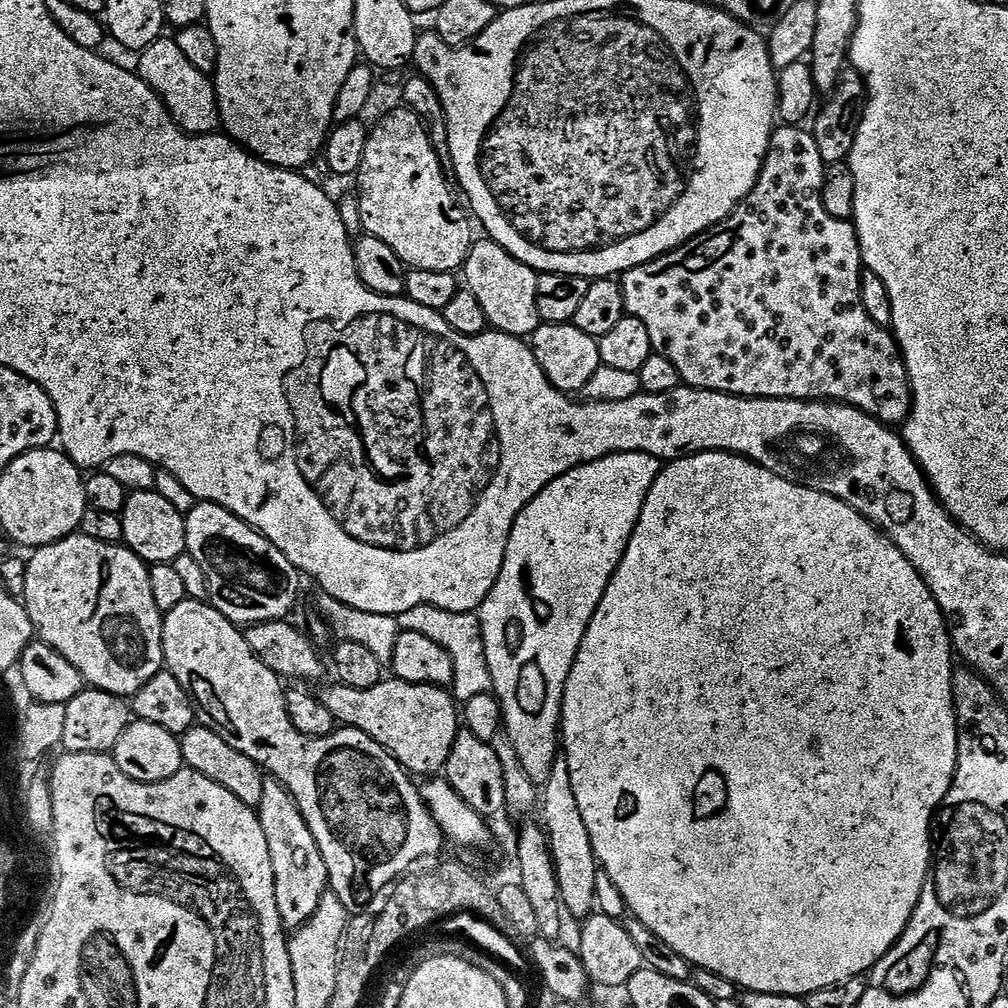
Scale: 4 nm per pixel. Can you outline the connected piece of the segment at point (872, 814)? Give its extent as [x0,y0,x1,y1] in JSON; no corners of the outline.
[560,452,958,994]

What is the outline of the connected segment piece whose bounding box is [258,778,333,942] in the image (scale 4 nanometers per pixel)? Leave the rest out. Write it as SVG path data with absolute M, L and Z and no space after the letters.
M265 779L258 815L264 821L266 842L274 858L274 906L285 938L294 942L307 931L328 897L333 895L326 854L322 854L318 838L314 838L310 826L306 826L306 818L302 818L298 802L294 802L290 790L286 790L282 782Z

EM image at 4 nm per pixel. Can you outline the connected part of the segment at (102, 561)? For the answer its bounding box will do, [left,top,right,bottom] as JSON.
[22,534,165,698]

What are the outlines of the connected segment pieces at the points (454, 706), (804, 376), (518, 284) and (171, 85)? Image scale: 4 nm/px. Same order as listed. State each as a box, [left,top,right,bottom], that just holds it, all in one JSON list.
[[318,678,462,778],[622,126,912,426],[462,238,542,338],[138,38,221,136]]

